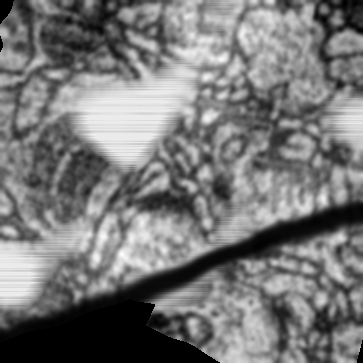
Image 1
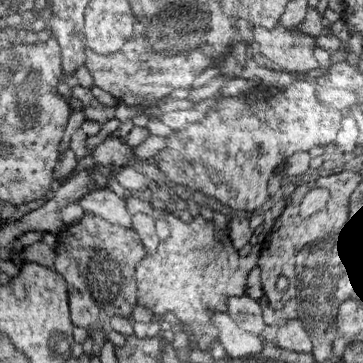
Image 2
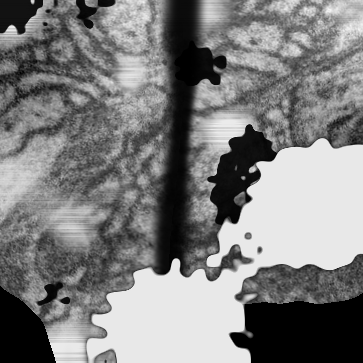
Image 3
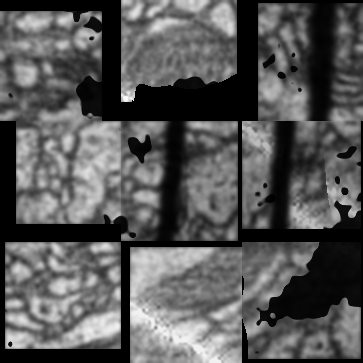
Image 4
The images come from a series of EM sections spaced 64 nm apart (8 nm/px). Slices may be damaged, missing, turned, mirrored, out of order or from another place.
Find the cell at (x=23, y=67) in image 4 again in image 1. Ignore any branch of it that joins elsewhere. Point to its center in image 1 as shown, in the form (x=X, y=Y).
(x=4, y=205)

